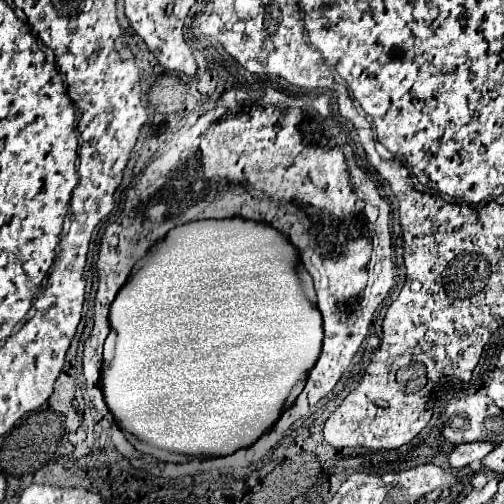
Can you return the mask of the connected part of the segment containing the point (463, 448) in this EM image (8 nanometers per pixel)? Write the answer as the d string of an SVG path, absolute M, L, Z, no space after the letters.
M470 442L470 444L460 444L452 450L450 454L450 466L452 468L462 468L472 462L480 462L486 454L490 454L494 448L492 442Z

